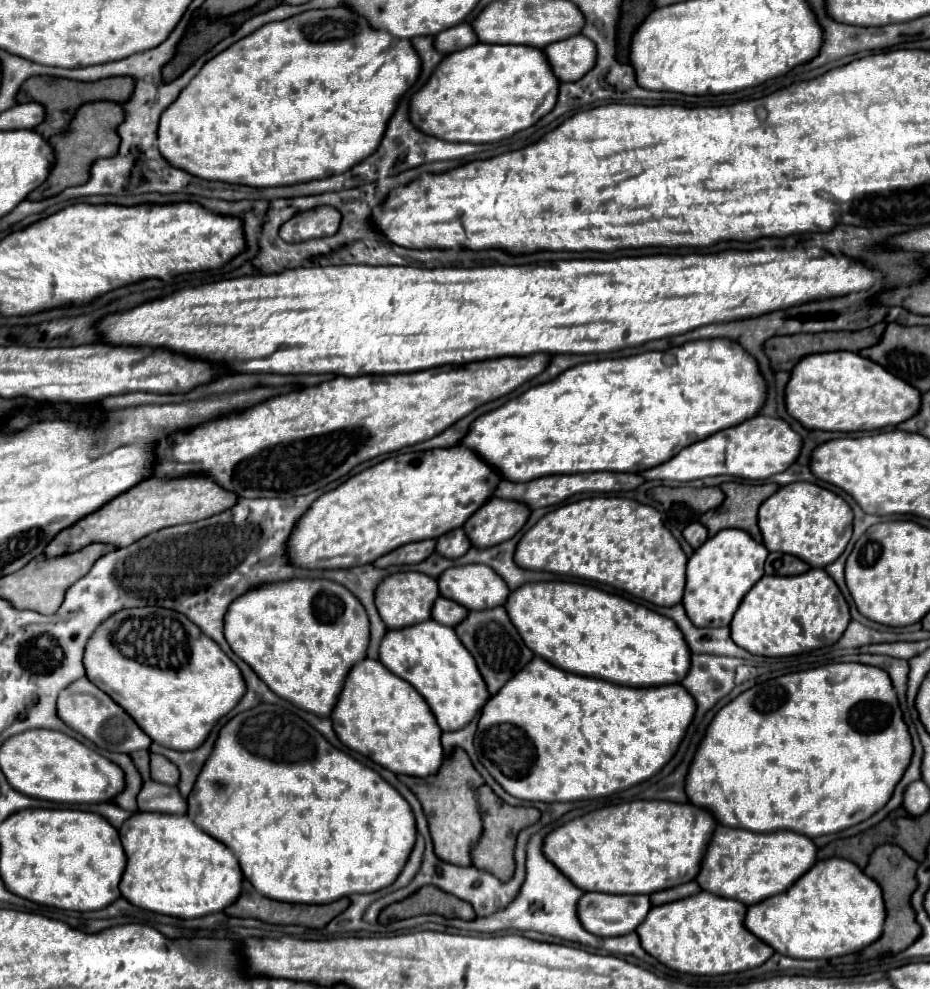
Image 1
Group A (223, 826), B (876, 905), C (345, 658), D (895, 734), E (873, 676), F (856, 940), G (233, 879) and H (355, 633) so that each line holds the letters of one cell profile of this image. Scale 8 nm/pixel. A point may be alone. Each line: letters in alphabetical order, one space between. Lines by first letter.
A
B F
C H
D E
G

